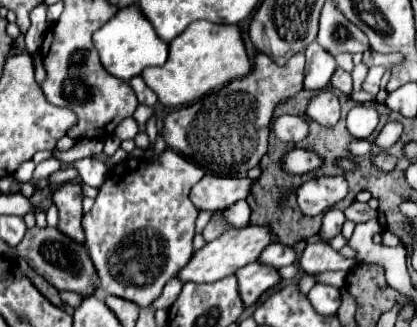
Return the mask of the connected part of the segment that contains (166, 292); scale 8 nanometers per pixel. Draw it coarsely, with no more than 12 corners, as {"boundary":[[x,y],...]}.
{"boundary":[[170,279],[150,309],[168,309],[176,301],[180,281]]}

